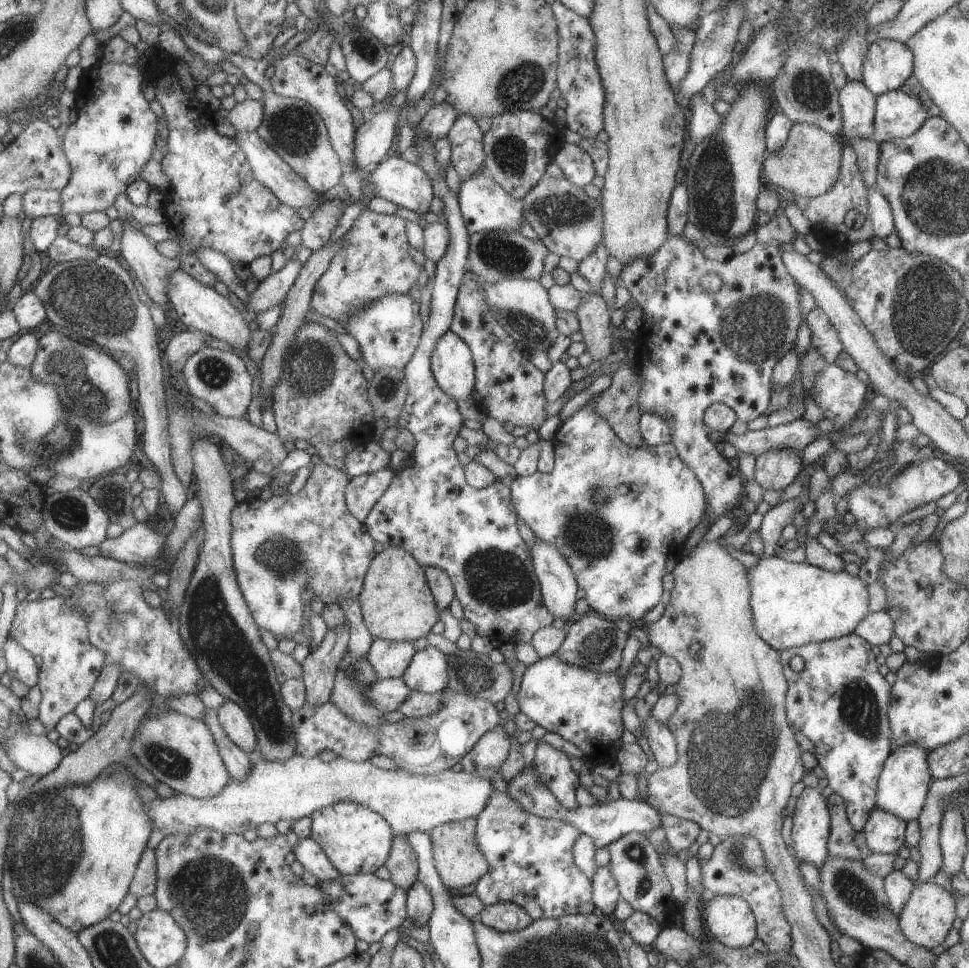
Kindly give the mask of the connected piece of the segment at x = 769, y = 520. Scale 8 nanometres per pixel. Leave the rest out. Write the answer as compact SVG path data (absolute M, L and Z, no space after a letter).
M798 496L795 499L785 500L765 512L760 528L757 530L763 544L761 556L767 558L774 555L773 548L781 541L781 530L787 524L791 524L795 514L801 511L807 500L807 497Z

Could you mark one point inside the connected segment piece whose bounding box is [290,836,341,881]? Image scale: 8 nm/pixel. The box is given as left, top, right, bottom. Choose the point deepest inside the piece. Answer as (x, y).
(307, 852)

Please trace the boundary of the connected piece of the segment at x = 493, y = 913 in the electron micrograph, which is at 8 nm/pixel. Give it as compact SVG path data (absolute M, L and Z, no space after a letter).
M512 902L485 905L478 914L478 920L499 932L515 932L533 921L525 910Z

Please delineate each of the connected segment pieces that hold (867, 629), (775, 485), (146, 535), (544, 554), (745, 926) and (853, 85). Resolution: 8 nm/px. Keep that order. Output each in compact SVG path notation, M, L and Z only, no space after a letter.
M869 611L853 630L857 636L866 640L871 646L881 646L893 636L893 621L885 611Z
M790 448L768 450L754 459L754 481L764 491L783 491L801 469L801 454Z
M152 521L147 523L137 522L115 538L105 537L96 547L98 554L105 558L126 563L147 563L149 559L160 559L162 557L164 538L153 531Z
M535 539L528 547L532 560L532 569L540 584L540 593L547 610L554 616L559 617L566 624L569 624L576 616L573 610L575 604L575 592L577 583L572 573L571 567L565 557L550 542Z
M715 895L701 910L703 928L718 943L732 949L748 947L756 939L756 922L739 897Z
M847 81L838 90L842 134L849 139L873 139L875 96L859 81Z

